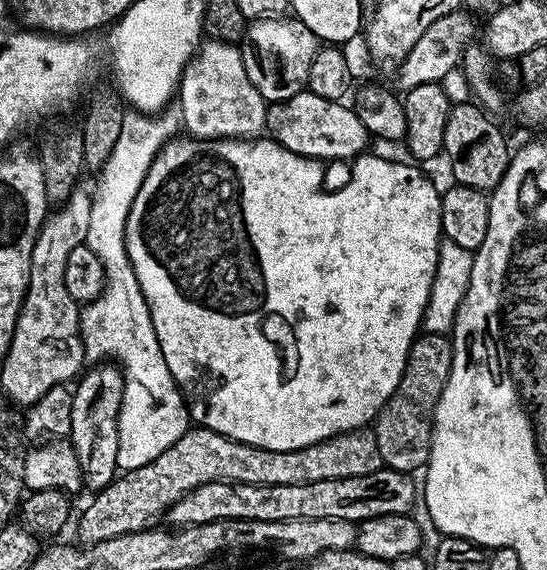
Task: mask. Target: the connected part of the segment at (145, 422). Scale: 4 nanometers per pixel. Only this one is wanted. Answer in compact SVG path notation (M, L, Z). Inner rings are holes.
M136 111L126 112L123 125L120 128L119 139L115 142L110 158L102 166L97 178L97 190L92 190L91 196L91 227L87 227L85 244L95 251L99 263L105 268L105 289L99 299L88 302L81 309L81 342L85 348L86 358L93 363L116 363L125 375L125 398L121 400L121 415L119 421L119 459L118 470L128 471L138 469L163 455L167 447L174 445L184 433L191 428L191 418L181 396L181 389L175 383L171 371L167 371L167 359L163 359L163 351L159 347L159 339L155 335L155 327L151 323L151 311L147 307L147 299L143 299L143 291L139 287L139 279L135 279L135 271L131 267L131 259L127 255L125 228L127 215L131 211L131 203L143 187L143 179L155 159L155 155L166 143L177 135L173 132L177 127L177 113L146 115Z

